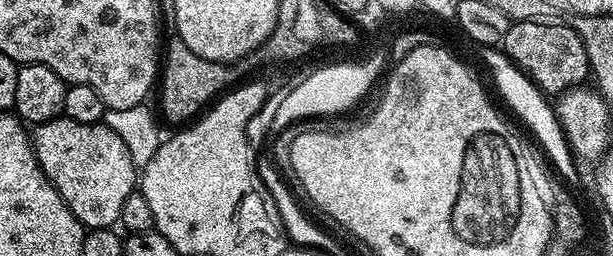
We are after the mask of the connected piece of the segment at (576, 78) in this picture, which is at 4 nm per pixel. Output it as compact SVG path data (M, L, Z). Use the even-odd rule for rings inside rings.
M533 18L531 20L517 20L509 23L506 30L506 38L502 45L502 51L520 71L524 72L532 80L532 83L545 94L563 94L571 88L579 88L589 79L590 69L588 67L588 55L582 38L572 29L571 23L544 24L543 19Z

